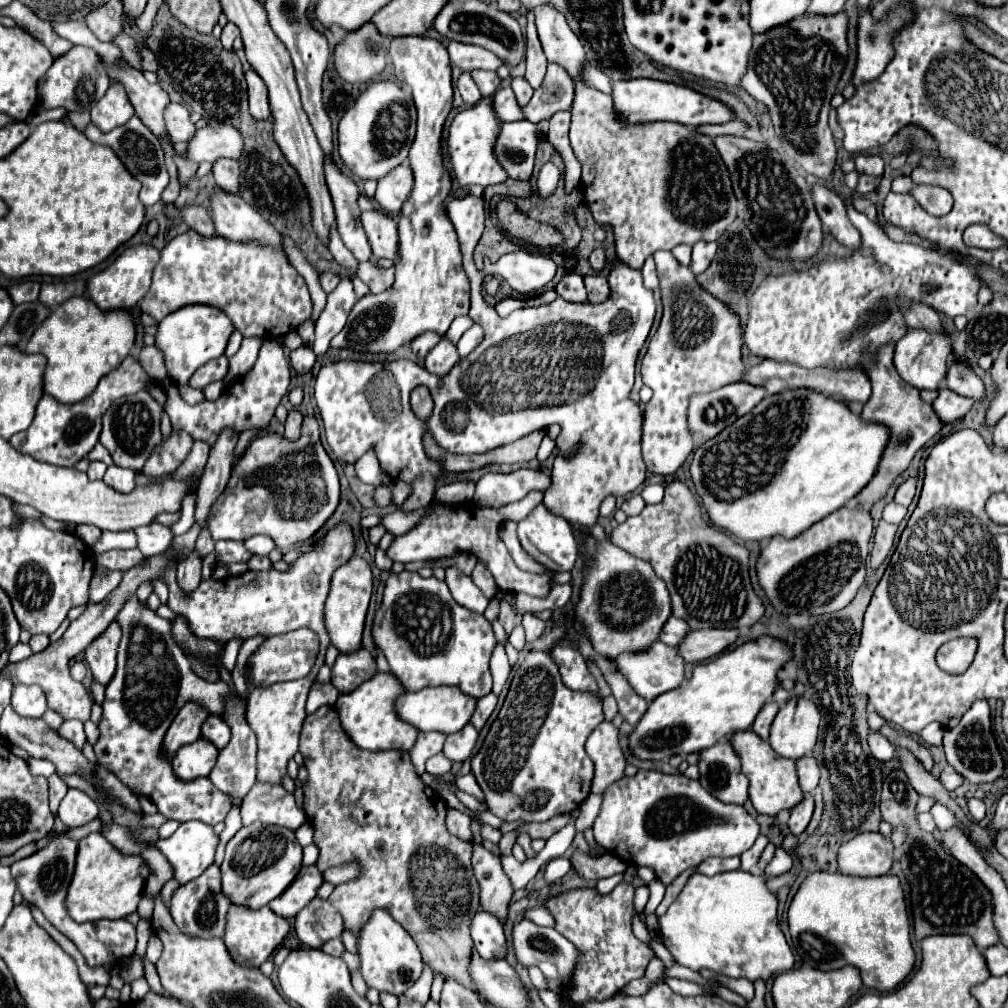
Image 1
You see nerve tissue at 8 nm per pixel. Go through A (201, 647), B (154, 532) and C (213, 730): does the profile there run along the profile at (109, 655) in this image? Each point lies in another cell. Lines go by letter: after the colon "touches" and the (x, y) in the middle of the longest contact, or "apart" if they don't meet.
A: apart
B: apart
C: apart

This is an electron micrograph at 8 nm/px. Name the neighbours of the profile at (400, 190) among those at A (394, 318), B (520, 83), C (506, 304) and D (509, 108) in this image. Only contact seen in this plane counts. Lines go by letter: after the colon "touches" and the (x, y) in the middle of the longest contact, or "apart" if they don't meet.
A: touches (411, 189)
B: apart
C: apart
D: apart

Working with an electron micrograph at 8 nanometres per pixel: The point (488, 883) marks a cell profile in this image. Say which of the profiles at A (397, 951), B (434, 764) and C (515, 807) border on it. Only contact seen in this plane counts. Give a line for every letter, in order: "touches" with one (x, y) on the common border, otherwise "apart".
A: apart
B: apart
C: apart

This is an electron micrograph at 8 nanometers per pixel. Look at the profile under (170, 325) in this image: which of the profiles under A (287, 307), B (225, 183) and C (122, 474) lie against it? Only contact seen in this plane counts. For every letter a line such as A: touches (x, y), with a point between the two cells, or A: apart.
A: touches (203, 303)
B: apart
C: apart

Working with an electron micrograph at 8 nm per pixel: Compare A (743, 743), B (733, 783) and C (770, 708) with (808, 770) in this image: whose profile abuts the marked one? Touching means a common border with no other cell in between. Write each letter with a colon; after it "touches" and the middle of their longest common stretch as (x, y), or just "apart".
A: touches (797, 778)
B: apart
C: apart

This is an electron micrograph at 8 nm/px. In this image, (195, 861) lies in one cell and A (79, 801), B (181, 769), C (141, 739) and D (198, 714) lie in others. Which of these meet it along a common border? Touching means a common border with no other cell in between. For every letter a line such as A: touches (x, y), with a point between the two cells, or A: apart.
A: apart
B: apart
C: touches (198, 821)
D: apart

